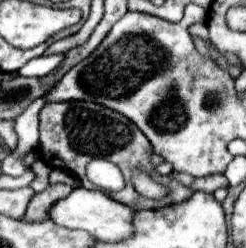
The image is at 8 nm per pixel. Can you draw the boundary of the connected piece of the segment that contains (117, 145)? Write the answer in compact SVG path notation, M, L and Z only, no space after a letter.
M72 100L72 102L52 102L46 104L40 110L40 144L38 144L38 152L42 156L42 160L50 166L50 168L62 168L62 170L70 170L84 188L94 186L88 178L86 178L86 164L94 158L104 158L114 162L124 178L126 178L126 188L120 192L112 194L112 200L132 206L134 210L150 210L150 208L162 208L162 206L170 206L174 202L184 202L186 198L192 196L192 190L186 186L180 186L178 182L168 182L168 196L152 200L152 198L144 198L142 194L138 194L134 190L132 184L132 170L142 170L152 174L154 166L150 164L150 156L152 156L152 146L148 142L148 138L122 114L108 110L104 106L98 106L94 102L82 102L82 100Z

